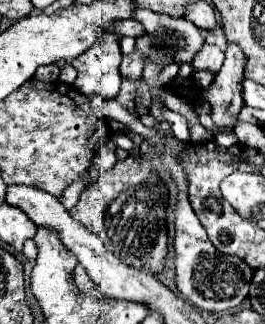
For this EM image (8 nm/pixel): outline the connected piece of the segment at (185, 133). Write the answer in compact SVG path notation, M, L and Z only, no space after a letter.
M166 107L162 109L162 112L174 136L179 140L190 142L190 125L188 120L180 114L168 110Z

